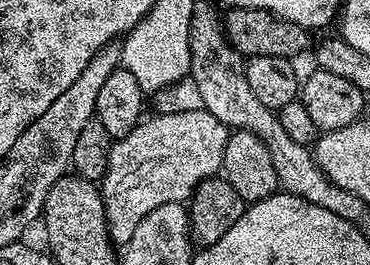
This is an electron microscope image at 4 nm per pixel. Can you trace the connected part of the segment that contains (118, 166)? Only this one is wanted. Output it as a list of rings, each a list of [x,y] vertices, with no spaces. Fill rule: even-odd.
[[[200,110],[196,112],[170,113],[162,115],[153,114],[153,119],[145,118],[138,126],[136,126],[129,135],[122,137],[119,141],[113,142],[108,150],[108,168],[102,180],[102,194],[104,197],[105,219],[108,222],[109,237],[113,244],[123,245],[130,241],[130,237],[134,237],[134,229],[138,225],[138,221],[142,221],[142,217],[146,217],[146,213],[150,213],[154,209],[158,209],[158,205],[166,205],[167,203],[184,203],[191,200],[192,193],[203,179],[211,179],[224,166],[224,154],[226,153],[226,141],[230,134],[230,128],[222,121],[218,121],[218,117],[214,117],[209,111]]]

